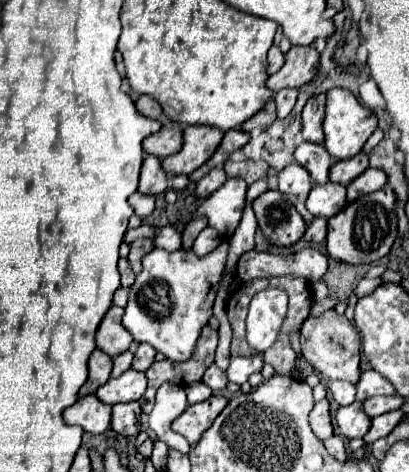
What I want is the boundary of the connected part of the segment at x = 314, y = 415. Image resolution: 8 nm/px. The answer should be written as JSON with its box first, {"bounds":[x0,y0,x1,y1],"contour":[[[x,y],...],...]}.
{"bounds":[310,398,332,442],"contour":[[[326,398],[314,404],[314,408],[312,408],[312,412],[310,412],[310,428],[312,428],[312,432],[314,432],[322,442],[332,436],[330,406],[328,406],[328,400],[326,400]]]}

